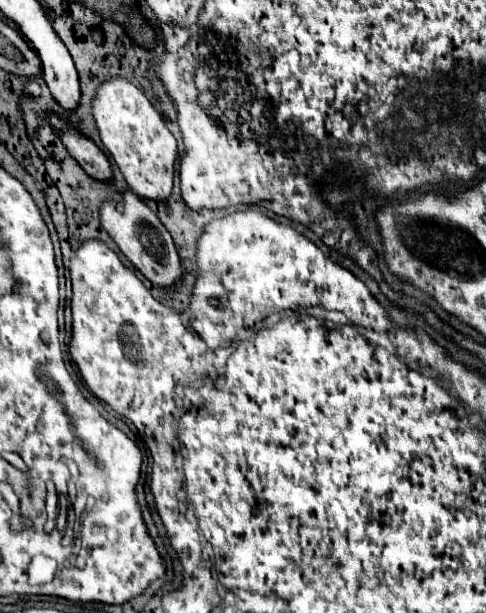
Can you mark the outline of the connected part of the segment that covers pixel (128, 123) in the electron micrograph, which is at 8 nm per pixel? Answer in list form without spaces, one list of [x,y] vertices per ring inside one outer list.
[[[126,79],[106,81],[94,99],[94,119],[104,147],[114,157],[130,189],[142,199],[164,201],[172,193],[178,143],[148,97]]]

